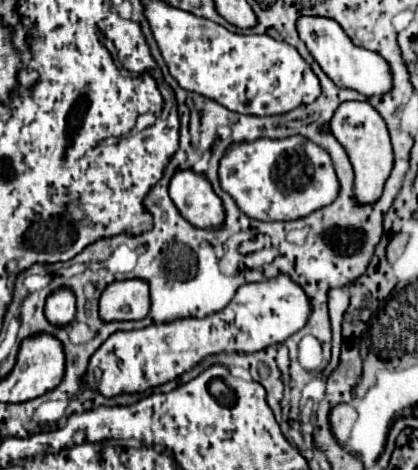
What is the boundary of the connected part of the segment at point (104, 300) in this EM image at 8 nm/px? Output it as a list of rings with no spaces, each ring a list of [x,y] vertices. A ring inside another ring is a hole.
[[[143,280],[113,282],[99,298],[99,318],[103,322],[141,320],[149,314],[149,286]]]

